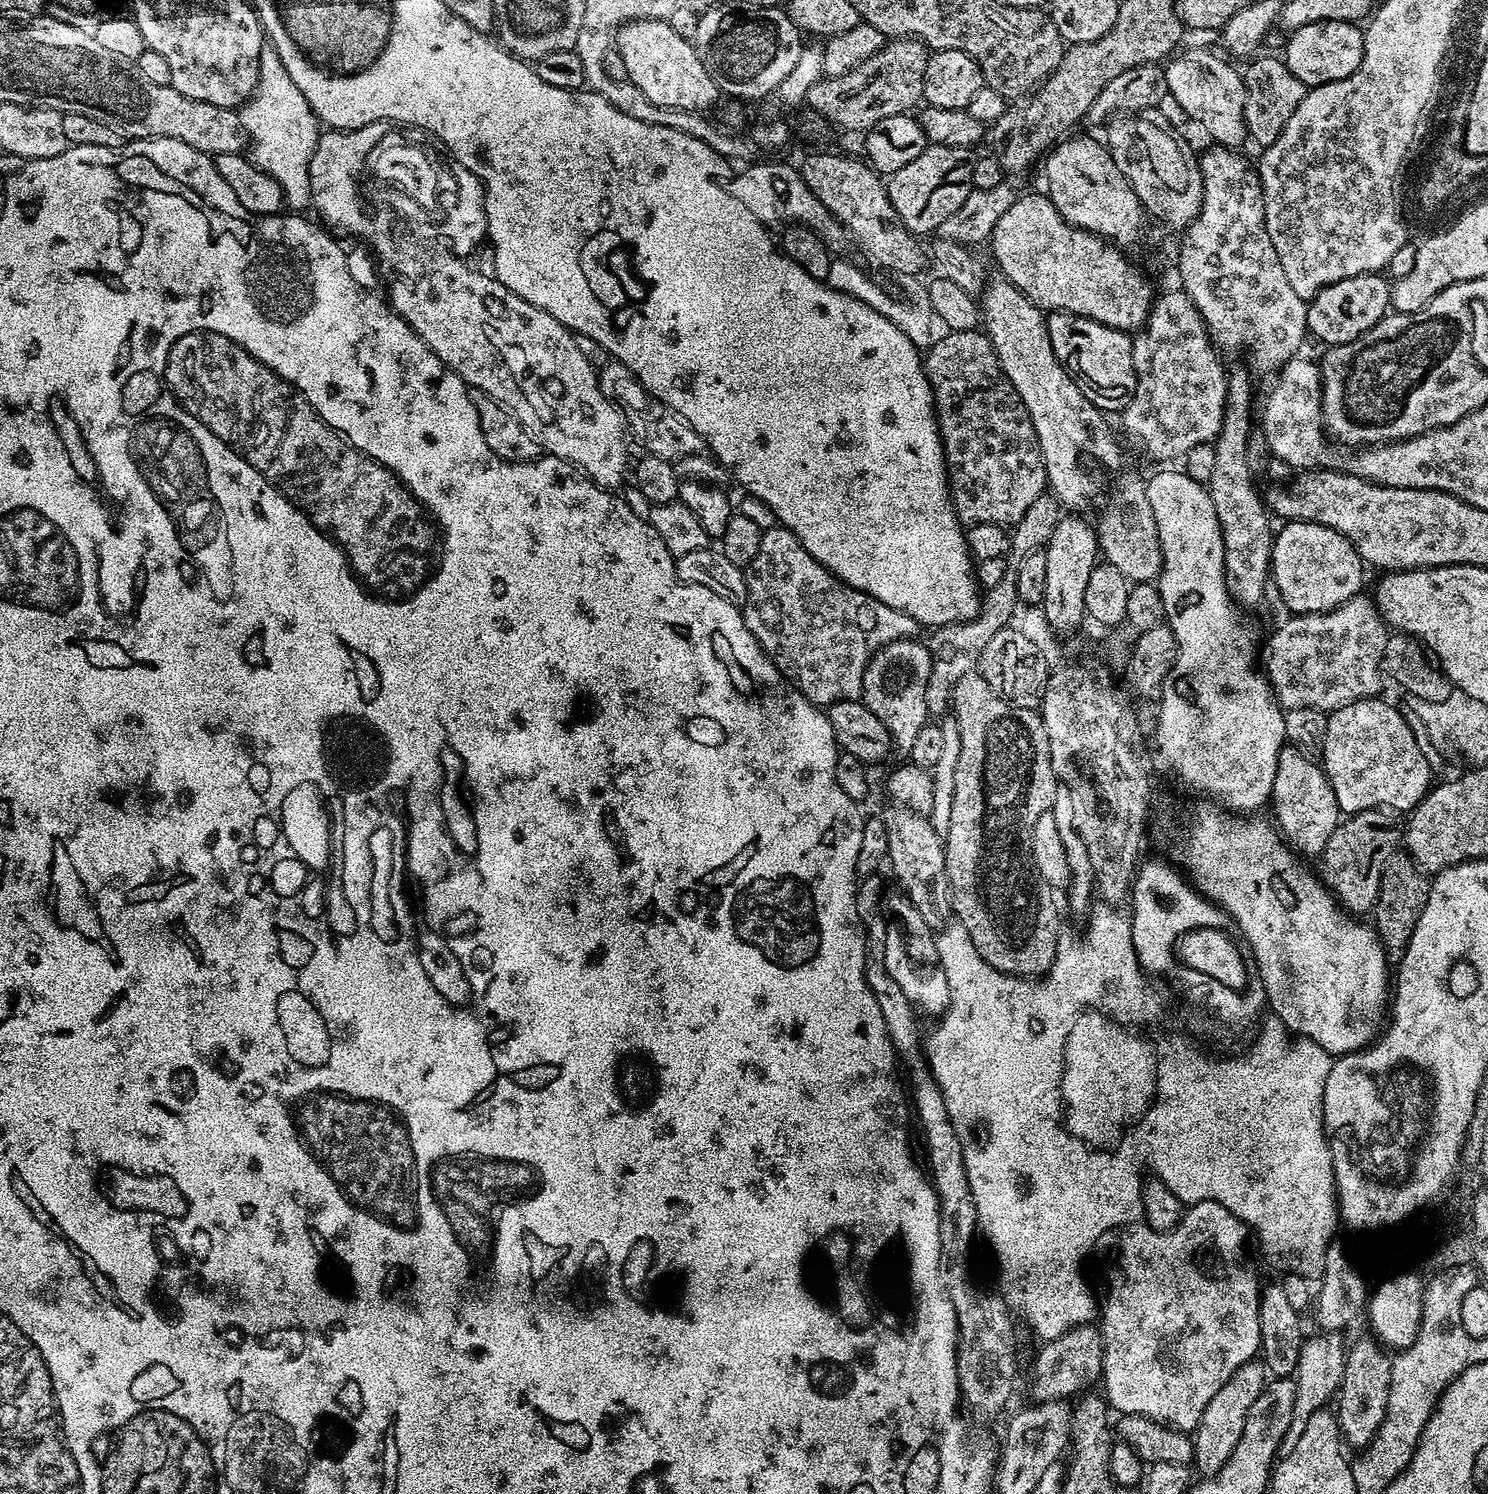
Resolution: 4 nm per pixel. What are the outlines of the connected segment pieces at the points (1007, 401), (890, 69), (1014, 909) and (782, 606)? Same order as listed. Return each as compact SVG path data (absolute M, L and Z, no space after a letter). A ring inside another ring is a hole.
M945 331L945 336L933 339L926 355L923 357L924 373L932 387L932 402L936 409L936 425L940 428L940 441L944 447L944 465L948 467L948 492L952 496L952 509L956 512L956 517L961 525L971 526L973 524L1002 524L1005 526L1015 526L1026 514L1026 509L1031 503L1043 495L1046 490L1046 477L1044 475L1044 459L1042 450L1038 442L1038 434L1034 430L1034 422L1030 422L1030 414L1026 406L1020 401L1019 394L1014 390L1014 386L1006 378L1006 374L1001 370L998 358L994 354L994 346L988 341L987 335L983 331Z
M892 38L870 58L854 70L841 76L820 79L806 94L813 113L827 120L829 125L845 128L848 132L863 134L882 118L903 116L917 103L921 103L924 91L922 82L926 74L926 62L930 52L918 40Z
M976 670L958 678L952 688L950 712L958 722L960 735L954 806L950 813L950 830L943 837L946 874L952 887L952 911L958 923L966 926L974 950L978 950L994 970L1021 978L1043 977L1054 962L1062 935L1060 916L1052 901L1054 890L1038 879L1030 851L1034 822L1052 811L1058 787L1050 762L1044 719L1039 711L1030 708L1019 709L1017 714Z
M775 527L762 532L758 554L744 572L746 600L742 611L746 626L785 680L813 704L827 706L839 700L860 700L864 695L864 671L870 658L890 642L915 637L916 620L878 602L878 598L862 590L842 583L805 550L791 530Z

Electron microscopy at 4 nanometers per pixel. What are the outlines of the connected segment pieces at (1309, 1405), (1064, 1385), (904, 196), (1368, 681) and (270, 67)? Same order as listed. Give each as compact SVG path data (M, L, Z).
M1323 1332L1318 1336L1312 1336L1303 1341L1298 1354L1298 1366L1294 1373L1296 1385L1294 1386L1294 1414L1290 1422L1290 1430L1286 1430L1284 1441L1280 1444L1279 1455L1281 1457L1288 1456L1290 1450L1294 1450L1294 1446L1298 1443L1298 1438L1302 1438L1302 1434L1306 1430L1306 1422L1310 1422L1310 1418L1319 1408L1325 1407L1337 1395L1340 1383L1342 1382L1342 1374L1344 1373L1344 1358L1346 1355L1346 1340L1344 1340L1340 1332Z
M1079 1324L1058 1338L1047 1341L1032 1364L1032 1400L1062 1400L1083 1393L1104 1375L1104 1340L1099 1327Z
M929 144L902 170L887 177L888 197L904 223L904 229L917 238L924 238L927 232L935 233L962 202L974 191L972 186L973 153L966 148L951 148L945 144Z
M1351 596L1345 604L1340 604L1329 612L1289 615L1285 624L1280 624L1273 630L1268 645L1265 648L1263 645L1262 648L1262 671L1281 708L1316 708L1327 714L1355 700L1367 700L1381 695L1380 659L1382 646L1386 646L1389 633L1383 627L1368 628L1370 600L1366 596Z
M270 46L260 52L259 82L256 84L251 99L239 109L239 114L240 125L243 126L244 133L248 137L248 150L252 162L276 181L284 192L285 203L289 209L302 212L305 211L304 208L310 208L312 187L309 182L309 164L322 135L322 126L313 111L310 110L306 98L303 98L302 92L294 86L293 80L286 74L281 60Z

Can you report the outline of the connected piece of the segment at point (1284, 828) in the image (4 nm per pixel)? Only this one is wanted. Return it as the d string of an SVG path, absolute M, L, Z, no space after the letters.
M1281 748L1270 801L1271 819L1289 848L1301 857L1316 858L1321 855L1331 832L1341 821L1342 813L1323 767L1304 756L1307 755L1299 748Z

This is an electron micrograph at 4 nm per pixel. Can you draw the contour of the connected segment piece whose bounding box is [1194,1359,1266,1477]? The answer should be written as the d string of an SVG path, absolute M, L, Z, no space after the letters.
M1251 1359L1238 1366L1238 1370L1230 1374L1226 1386L1222 1386L1222 1390L1218 1390L1218 1394L1214 1394L1210 1402L1206 1402L1206 1410L1202 1410L1202 1418L1196 1423L1194 1429L1194 1468L1196 1466L1197 1473L1200 1471L1201 1477L1214 1475L1238 1446L1242 1438L1242 1430L1246 1426L1250 1406L1254 1406L1254 1398L1262 1394L1265 1383L1266 1369L1263 1363Z

